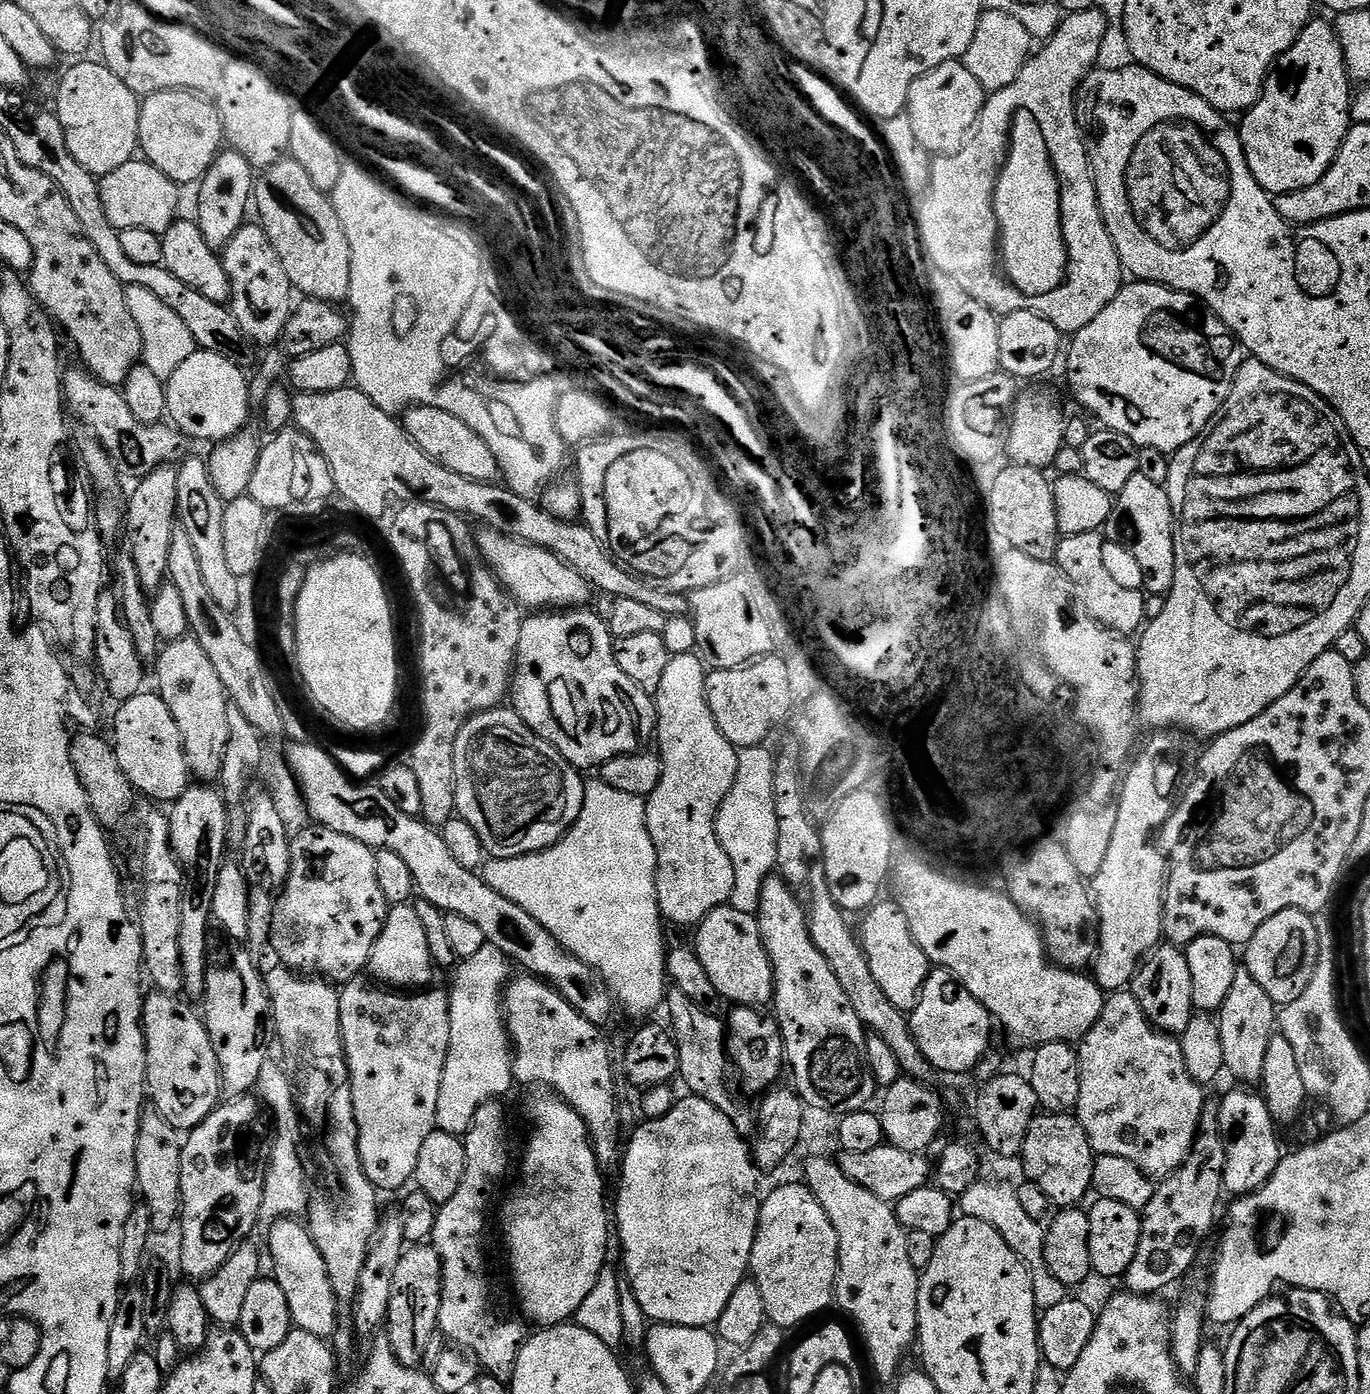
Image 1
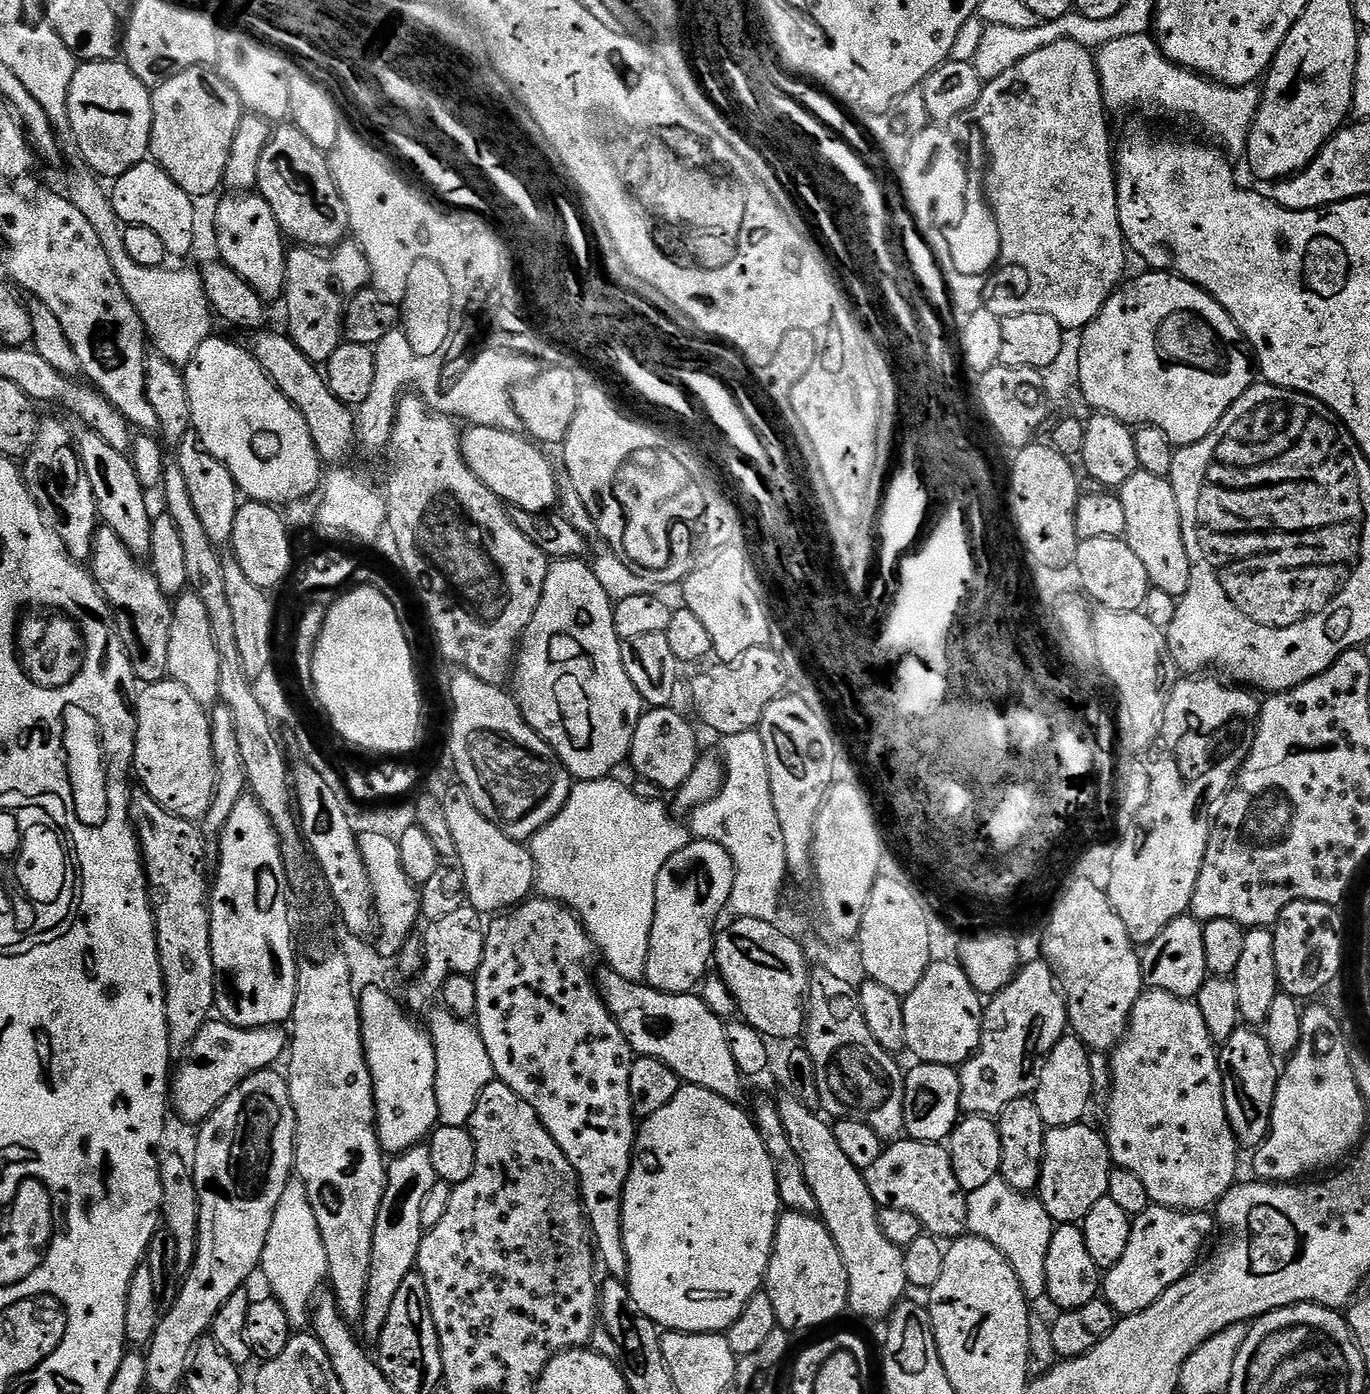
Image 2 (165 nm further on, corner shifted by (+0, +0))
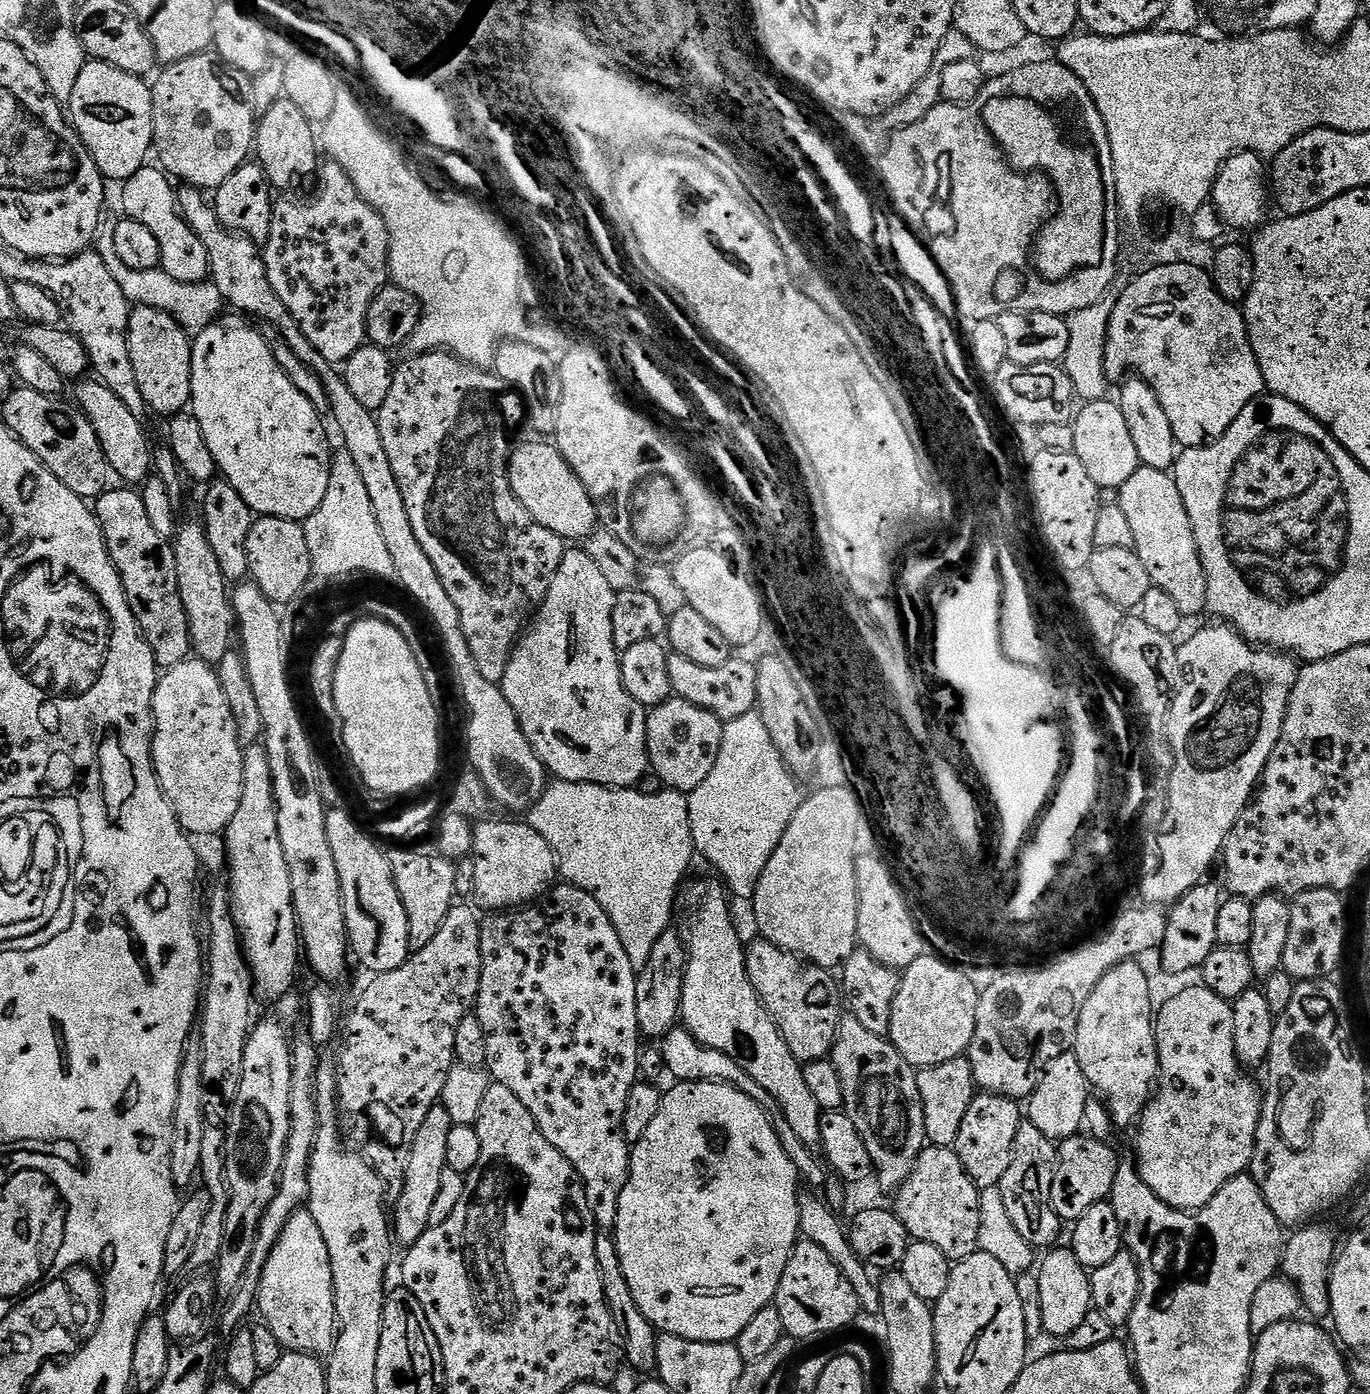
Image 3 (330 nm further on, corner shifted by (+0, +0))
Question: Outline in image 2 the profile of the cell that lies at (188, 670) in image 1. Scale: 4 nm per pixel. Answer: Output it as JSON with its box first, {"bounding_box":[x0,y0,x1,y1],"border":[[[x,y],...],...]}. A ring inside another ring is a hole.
{"bounding_box":[166,590,220,706],"border":[[[188,590],[175,597],[172,605],[172,621],[170,622],[170,650],[166,653],[168,659],[168,676],[177,680],[186,690],[190,690],[191,697],[198,703],[211,706],[220,699],[218,690],[218,646],[214,646],[214,634],[210,634],[210,622],[206,618],[206,610],[196,593]]]}

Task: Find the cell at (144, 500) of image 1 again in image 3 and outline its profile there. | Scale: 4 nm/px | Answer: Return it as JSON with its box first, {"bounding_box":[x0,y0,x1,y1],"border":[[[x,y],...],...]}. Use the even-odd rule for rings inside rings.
{"bounding_box":[128,304,193,418],"border":[[[138,304],[128,313],[128,349],[134,378],[138,378],[138,390],[142,390],[145,405],[163,418],[176,416],[192,403],[192,341],[193,337],[173,316],[154,306]]]}

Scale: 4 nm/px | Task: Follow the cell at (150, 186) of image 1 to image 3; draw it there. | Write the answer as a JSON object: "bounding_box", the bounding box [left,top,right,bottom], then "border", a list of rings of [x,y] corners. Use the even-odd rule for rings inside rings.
{"bounding_box":[123,166,209,283],"border":[[[145,166],[130,179],[123,181],[124,212],[123,215],[134,222],[142,222],[154,233],[154,239],[162,250],[160,267],[170,278],[178,278],[180,282],[205,283],[209,279],[208,255],[206,246],[202,246],[202,238],[194,234],[194,230],[184,220],[180,212],[177,189],[172,189],[173,181],[159,167]]]}

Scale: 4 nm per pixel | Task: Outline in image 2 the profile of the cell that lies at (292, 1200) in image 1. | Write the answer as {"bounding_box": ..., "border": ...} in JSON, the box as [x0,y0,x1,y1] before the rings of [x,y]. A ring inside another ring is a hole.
{"bounding_box":[259,1186,328,1330],"border":[[[290,1186],[282,1190],[282,1198],[274,1210],[274,1222],[270,1222],[270,1234],[266,1234],[266,1246],[262,1250],[259,1271],[264,1272],[271,1295],[286,1310],[286,1318],[294,1330],[304,1330],[312,1323],[312,1310],[318,1299],[320,1287],[328,1280],[326,1246],[321,1241],[318,1218],[314,1218],[314,1206],[302,1186]]]}

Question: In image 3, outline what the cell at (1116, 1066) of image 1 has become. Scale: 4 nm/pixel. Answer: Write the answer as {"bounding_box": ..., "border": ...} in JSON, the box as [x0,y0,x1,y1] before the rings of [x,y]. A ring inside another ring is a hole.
{"bounding_box":[1135,986,1262,1212],"border":[[[1203,986],[1182,989],[1161,1008],[1159,1005],[1154,1023],[1160,1074],[1154,1095],[1144,1107],[1135,1129],[1135,1159],[1142,1182],[1146,1182],[1162,1202],[1183,1212],[1194,1212],[1206,1206],[1226,1182],[1249,1171],[1260,1121],[1262,1088],[1247,1076],[1249,1073],[1235,1056],[1232,1004],[1214,994],[1214,990]]]}

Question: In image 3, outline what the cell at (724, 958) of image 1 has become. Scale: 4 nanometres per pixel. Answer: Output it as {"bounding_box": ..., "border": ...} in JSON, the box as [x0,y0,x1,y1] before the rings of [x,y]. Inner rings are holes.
{"bounding_box":[744,938,842,1062],"border":[[[763,938],[749,943],[744,957],[746,974],[794,1058],[801,1062],[825,1059],[836,1041],[842,1015],[842,993],[833,973]]]}

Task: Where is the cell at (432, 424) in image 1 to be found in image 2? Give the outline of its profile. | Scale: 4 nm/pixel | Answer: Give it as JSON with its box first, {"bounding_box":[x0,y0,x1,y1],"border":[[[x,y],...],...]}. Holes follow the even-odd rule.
{"bounding_box":[461,426,560,512],"border":[[[472,426],[461,437],[461,452],[468,468],[505,505],[527,512],[552,512],[560,499],[558,475],[543,451],[527,435],[501,428]]]}

